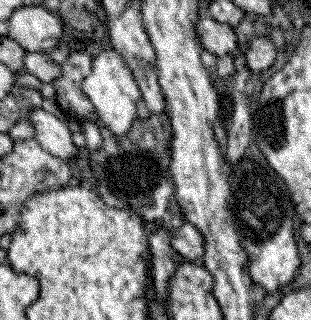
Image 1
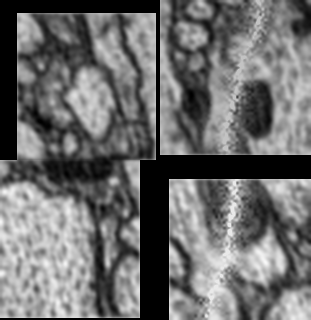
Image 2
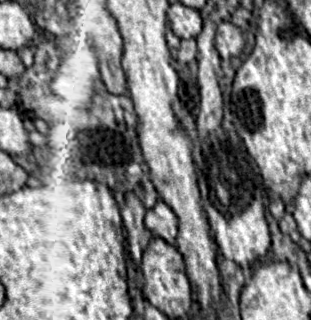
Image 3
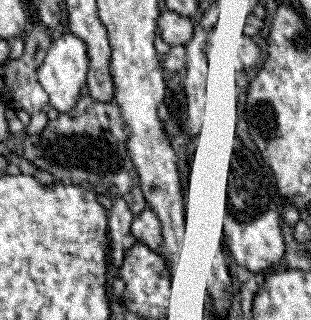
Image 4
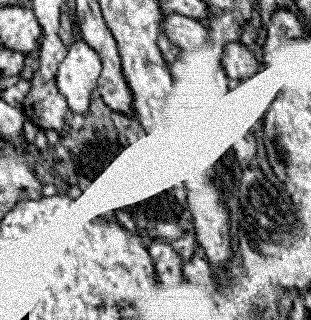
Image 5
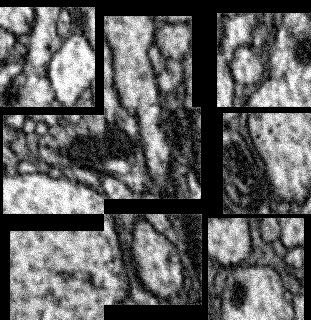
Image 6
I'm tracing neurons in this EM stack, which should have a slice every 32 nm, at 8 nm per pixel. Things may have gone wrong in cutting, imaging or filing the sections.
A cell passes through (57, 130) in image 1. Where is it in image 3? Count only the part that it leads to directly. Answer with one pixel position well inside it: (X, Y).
(7, 123)

